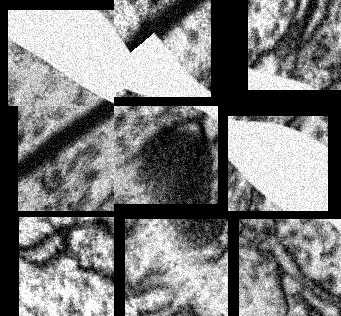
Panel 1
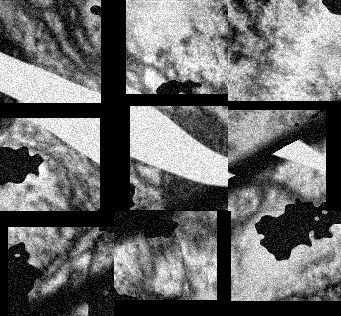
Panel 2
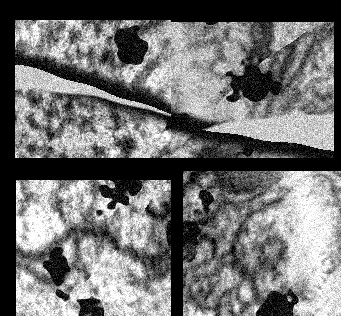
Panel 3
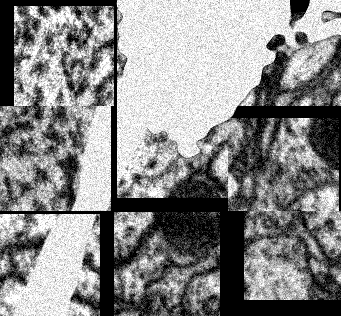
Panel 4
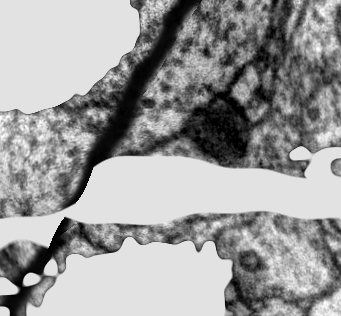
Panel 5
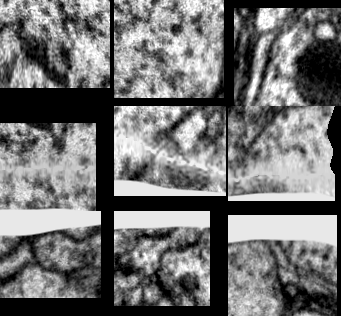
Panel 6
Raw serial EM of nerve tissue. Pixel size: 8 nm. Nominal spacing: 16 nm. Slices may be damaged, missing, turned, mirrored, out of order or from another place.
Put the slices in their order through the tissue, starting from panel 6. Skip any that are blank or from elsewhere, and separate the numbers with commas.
6, 5, 4, 3, 2, 1

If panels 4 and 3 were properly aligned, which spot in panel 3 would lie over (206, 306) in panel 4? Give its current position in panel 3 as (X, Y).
(263, 253)

